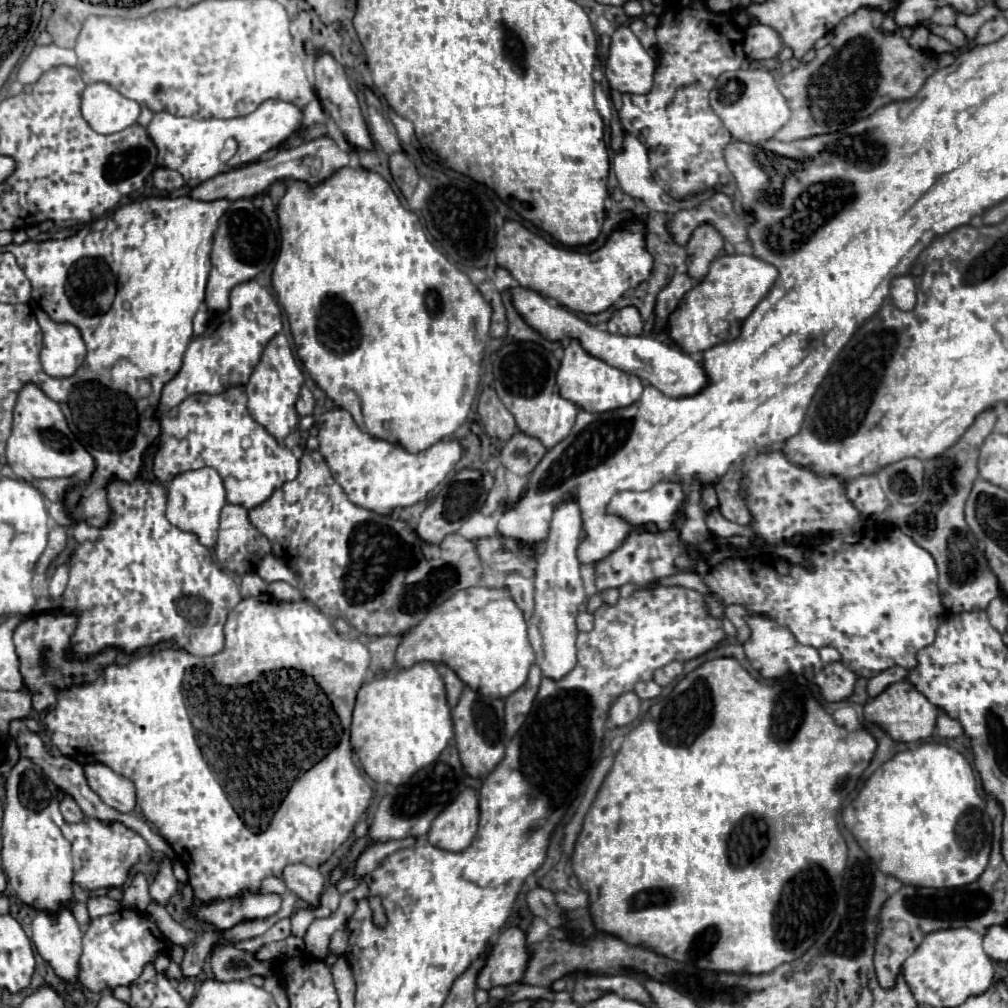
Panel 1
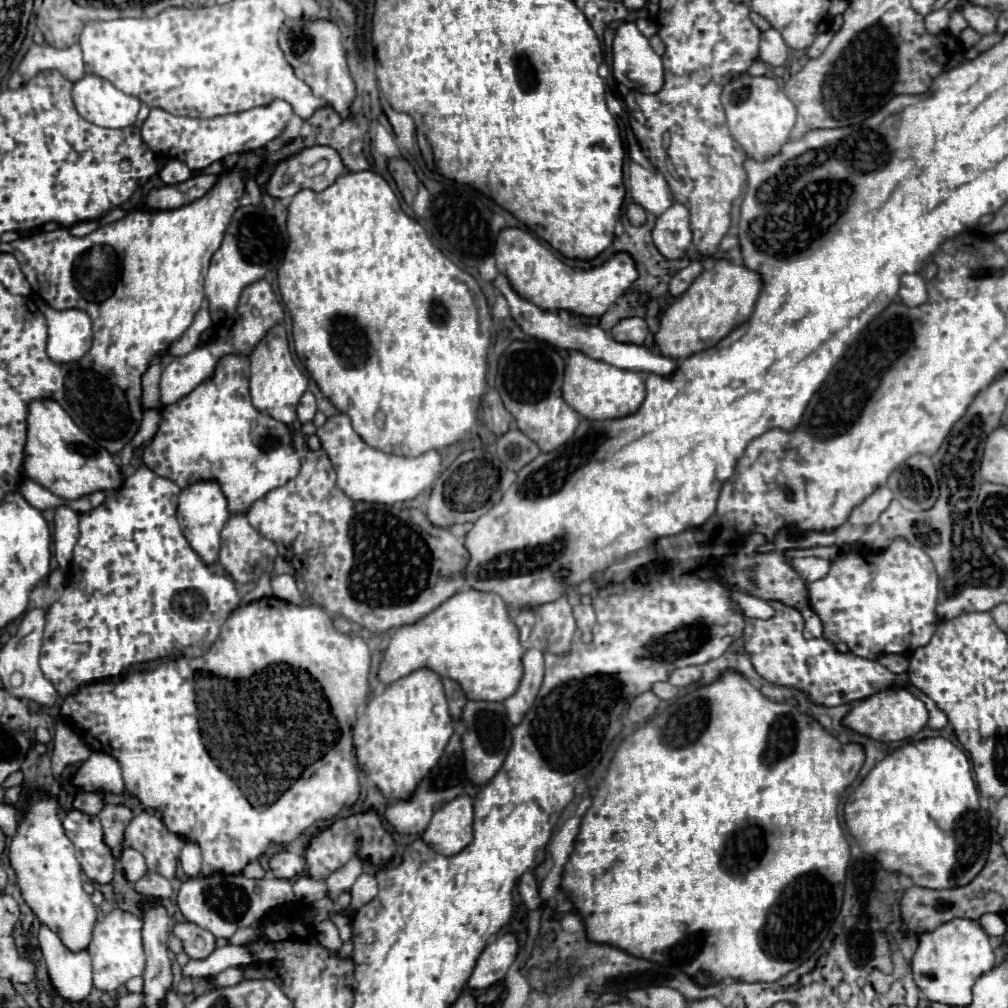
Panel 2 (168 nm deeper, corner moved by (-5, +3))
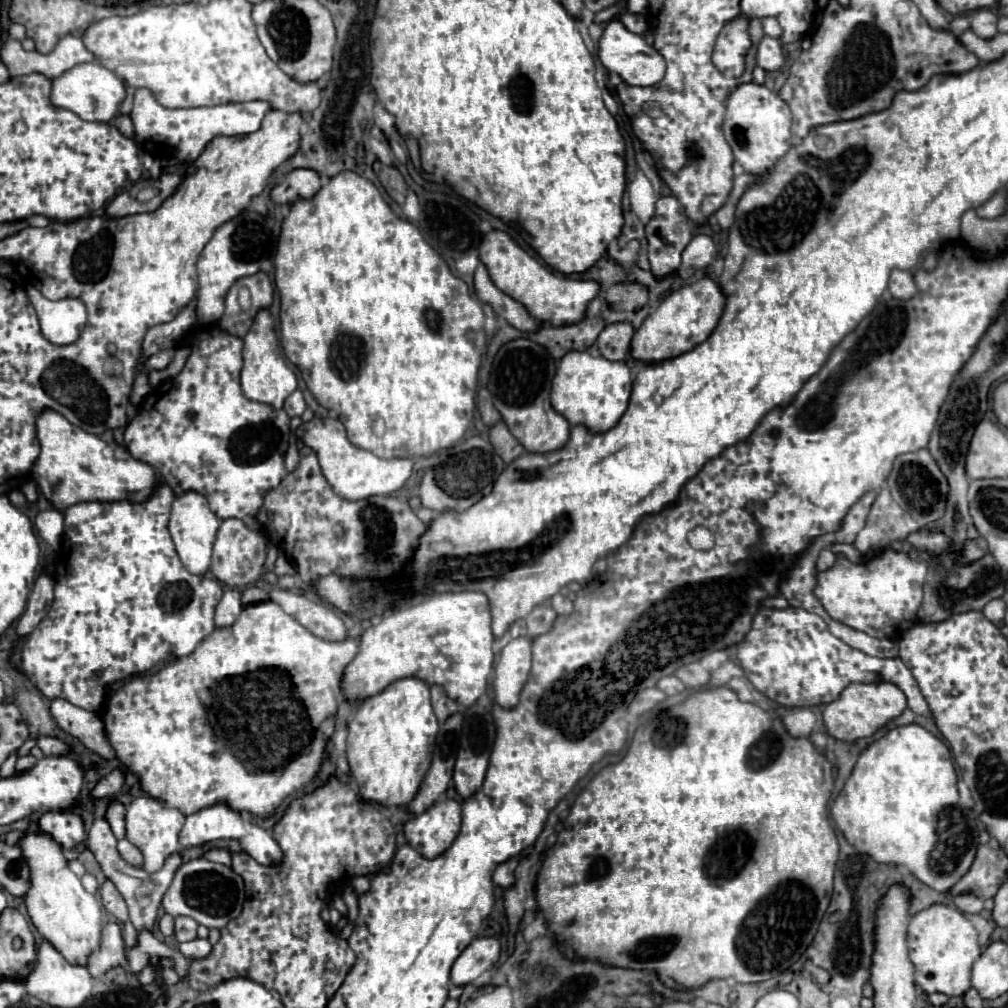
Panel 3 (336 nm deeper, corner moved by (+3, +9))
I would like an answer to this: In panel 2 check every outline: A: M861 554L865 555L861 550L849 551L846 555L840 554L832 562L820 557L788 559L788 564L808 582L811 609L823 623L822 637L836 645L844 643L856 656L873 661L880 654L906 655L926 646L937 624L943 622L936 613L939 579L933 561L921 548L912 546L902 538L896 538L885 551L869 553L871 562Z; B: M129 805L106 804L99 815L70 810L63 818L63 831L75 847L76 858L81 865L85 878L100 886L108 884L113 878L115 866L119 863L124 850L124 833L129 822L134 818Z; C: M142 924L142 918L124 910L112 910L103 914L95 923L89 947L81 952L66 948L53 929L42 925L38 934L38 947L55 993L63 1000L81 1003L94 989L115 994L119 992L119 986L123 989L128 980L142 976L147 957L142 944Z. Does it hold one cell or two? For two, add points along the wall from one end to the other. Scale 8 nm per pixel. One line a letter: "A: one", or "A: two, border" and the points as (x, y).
A: two, border (832, 562), (829, 571), (825, 575), (808, 583)
B: two, border (98, 815), (102, 830), (102, 840), (109, 849), (111, 856), (118, 862)
C: two, border (86, 950), (91, 960), (91, 976), (94, 988)

